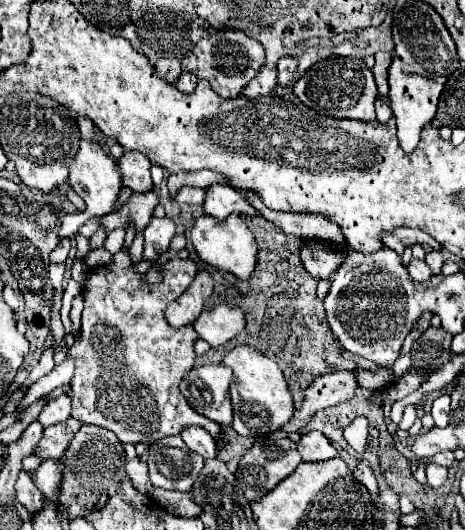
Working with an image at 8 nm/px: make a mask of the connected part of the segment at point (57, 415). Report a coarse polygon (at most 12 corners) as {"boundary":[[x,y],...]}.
{"boundary":[[71,397],[49,401],[39,423],[51,427],[71,417]]}

